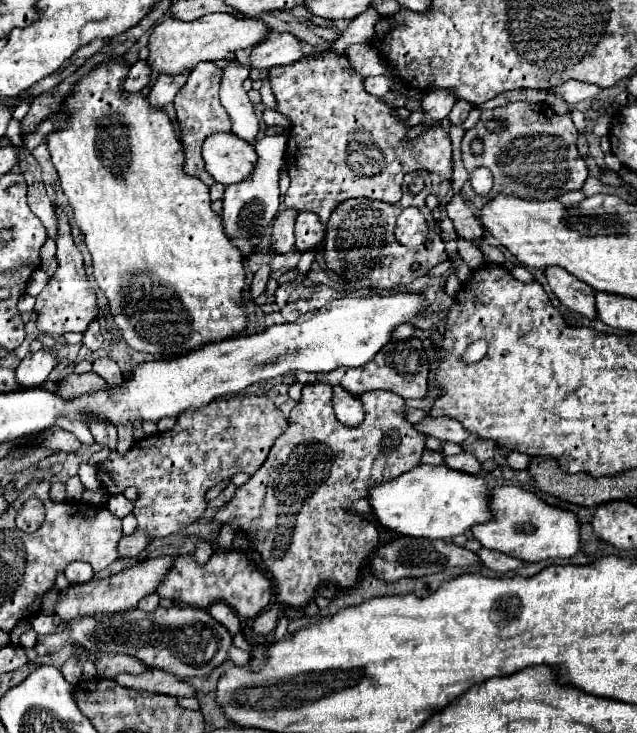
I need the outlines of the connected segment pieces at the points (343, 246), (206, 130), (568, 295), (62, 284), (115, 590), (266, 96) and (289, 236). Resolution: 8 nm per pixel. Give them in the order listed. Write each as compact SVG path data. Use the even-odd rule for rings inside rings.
M416 170L410 176L406 176L404 196L398 204L386 204L380 200L366 200L366 198L352 198L352 200L336 206L336 210L330 216L328 232L326 232L326 240L324 240L324 260L326 260L328 270L342 276L344 284L354 290L364 290L364 288L390 290L396 286L406 286L420 276L426 276L436 264L440 264L448 258L448 254L444 250L444 240L440 238L440 230L436 230L430 236L430 240L426 242L426 246L422 248L422 268L414 270L412 266L414 266L414 262L418 262L416 254L412 254L406 246L396 242L394 226L396 226L398 214L406 206L416 206L418 210L424 210L424 218L428 222L436 222L432 218L432 212L424 204L428 194L430 194L430 174L426 170ZM418 176L422 176L426 180L426 186L420 194L412 194L408 188L408 180L412 182Z
M200 62L188 76L188 82L182 86L182 90L178 90L174 102L176 102L176 118L182 130L180 142L184 148L184 172L190 176L196 176L198 180L202 180L206 186L214 184L212 174L206 172L204 168L204 158L202 158L202 144L204 140L214 134L214 132L226 132L228 128L228 118L226 118L226 110L220 104L220 84L222 84L222 68L216 66L214 62Z
M548 268L544 274L548 278L552 292L564 306L568 306L570 310L574 310L590 320L596 318L596 298L594 298L596 292L590 290L590 286L586 286L584 282L578 282L576 278L570 278L570 274L566 274L566 270Z
M56 210L58 218L58 238L56 238L56 258L58 258L58 270L56 274L48 280L46 288L36 296L36 328L42 334L64 334L64 332L84 332L88 324L98 316L98 302L94 290L86 282L84 266L82 266L82 254L74 246L72 236L70 236L70 226L68 218L62 210Z
M174 556L148 558L146 562L140 562L140 564L128 568L128 570L122 570L110 578L90 580L80 586L70 586L68 590L64 590L60 594L54 610L62 620L74 620L80 616L112 614L112 612L124 612L124 610L136 608L144 596L156 592L156 588L162 584L162 576L166 576L166 570L170 570L170 562L174 562Z
M264 78L264 84L262 84L262 88L260 88L260 94L262 94L262 102L264 102L264 106L270 108L270 110L276 110L278 104L274 102L274 94L272 94L272 90L270 90L268 78Z
M282 210L274 224L272 224L272 236L270 236L270 246L272 252L276 254L286 254L294 246L294 220L296 220L296 210Z

